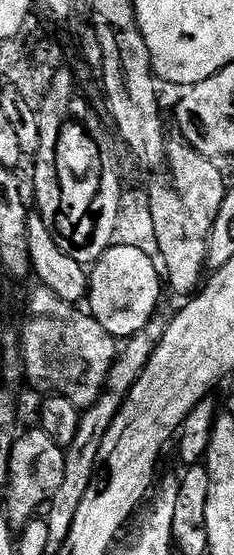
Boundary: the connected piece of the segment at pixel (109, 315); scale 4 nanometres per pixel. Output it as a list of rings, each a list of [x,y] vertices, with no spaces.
[[[114,245],[111,250],[113,274],[89,274],[88,313],[112,338],[128,340],[142,333],[157,310],[163,290],[163,274],[158,263],[139,248]]]

